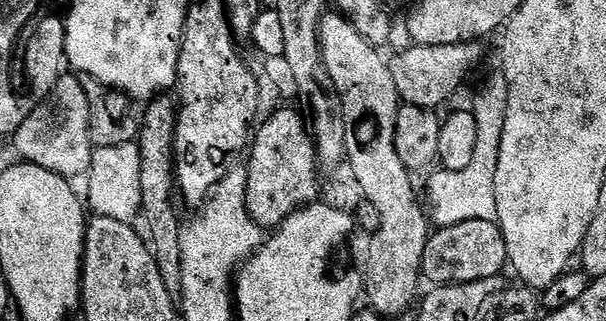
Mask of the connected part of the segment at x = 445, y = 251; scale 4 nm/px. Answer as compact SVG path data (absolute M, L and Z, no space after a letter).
M468 220L431 233L424 248L421 277L439 286L452 286L456 282L485 282L494 280L507 266L505 240L497 221Z

